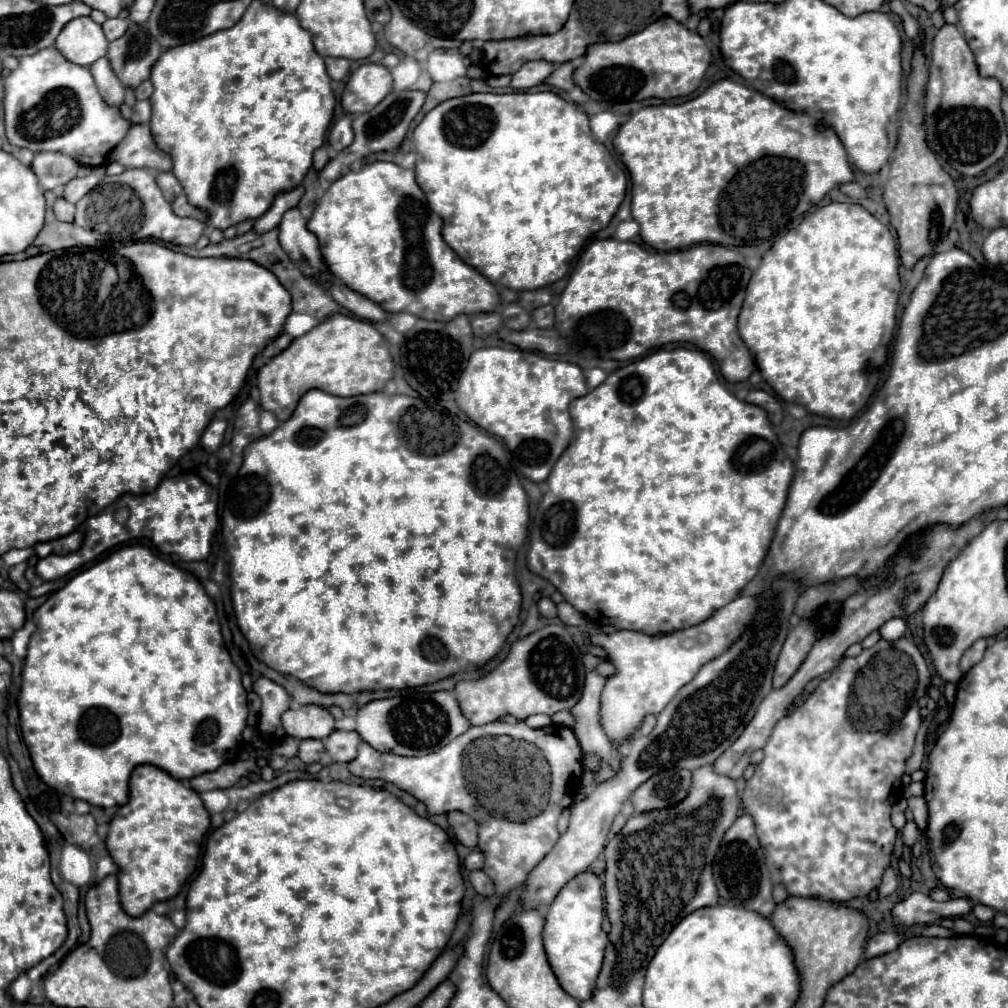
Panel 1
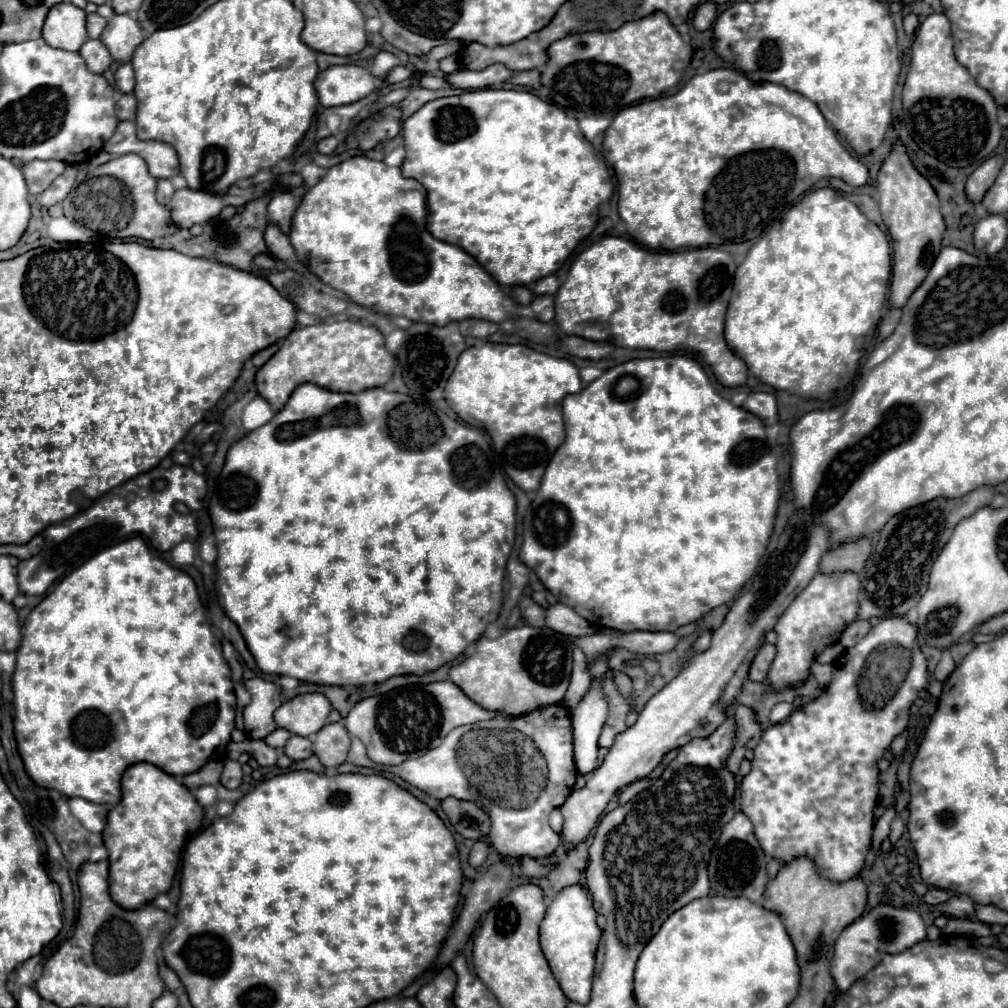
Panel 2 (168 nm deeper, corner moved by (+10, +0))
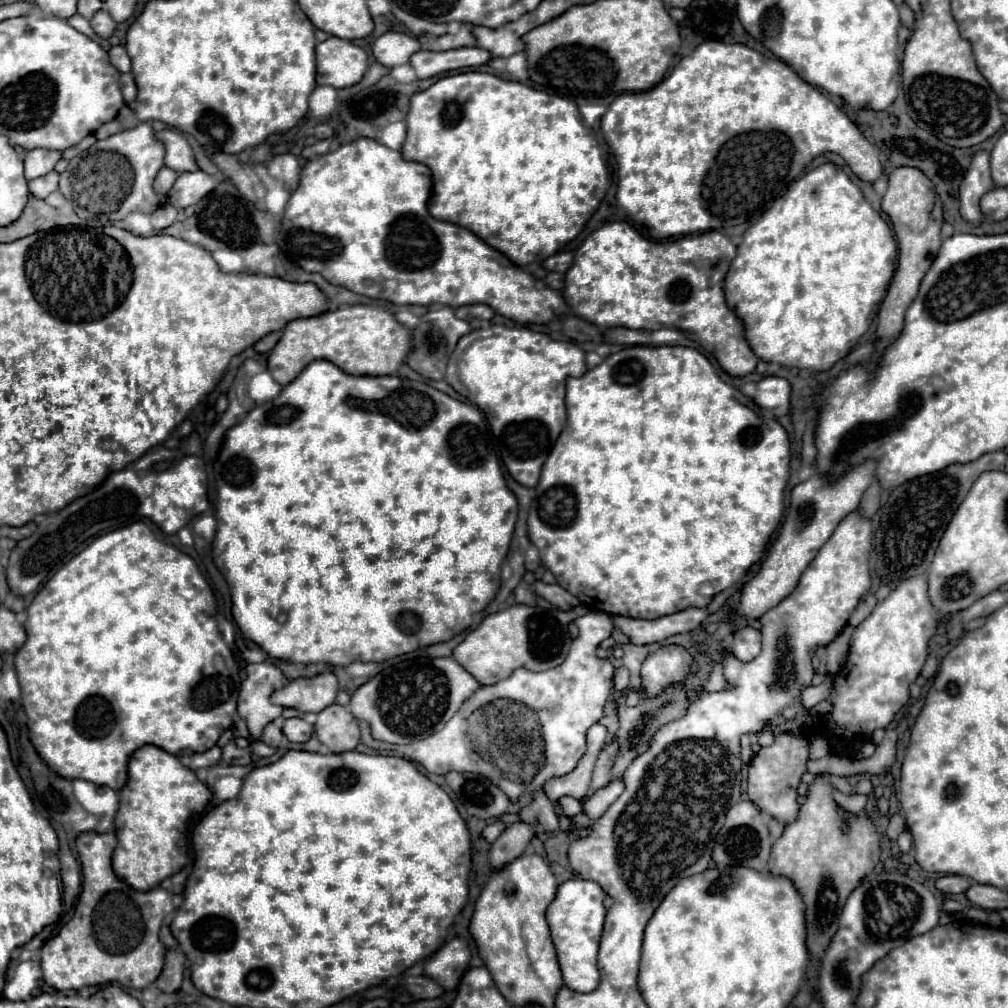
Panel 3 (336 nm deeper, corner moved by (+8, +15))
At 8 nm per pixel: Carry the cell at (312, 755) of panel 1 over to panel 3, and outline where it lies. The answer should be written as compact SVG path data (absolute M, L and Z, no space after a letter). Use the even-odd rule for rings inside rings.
M294 717L294 719L286 719L282 723L282 733L288 737L288 741L292 743L304 743L310 739L314 727L308 725L304 719L300 717Z

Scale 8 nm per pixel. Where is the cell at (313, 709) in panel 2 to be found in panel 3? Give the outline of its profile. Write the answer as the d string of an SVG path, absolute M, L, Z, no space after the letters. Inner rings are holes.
M322 673L310 679L294 679L272 701L280 707L292 707L302 713L320 713L334 703L338 693L338 681L332 673Z

